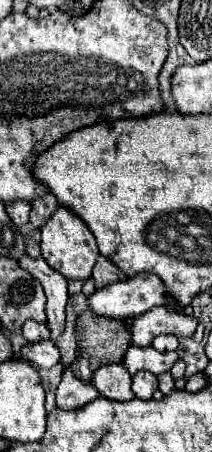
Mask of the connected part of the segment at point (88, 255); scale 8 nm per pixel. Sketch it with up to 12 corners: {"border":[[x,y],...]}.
{"border":[[59,207],[41,227],[41,253],[65,279],[91,277],[89,227]]}

